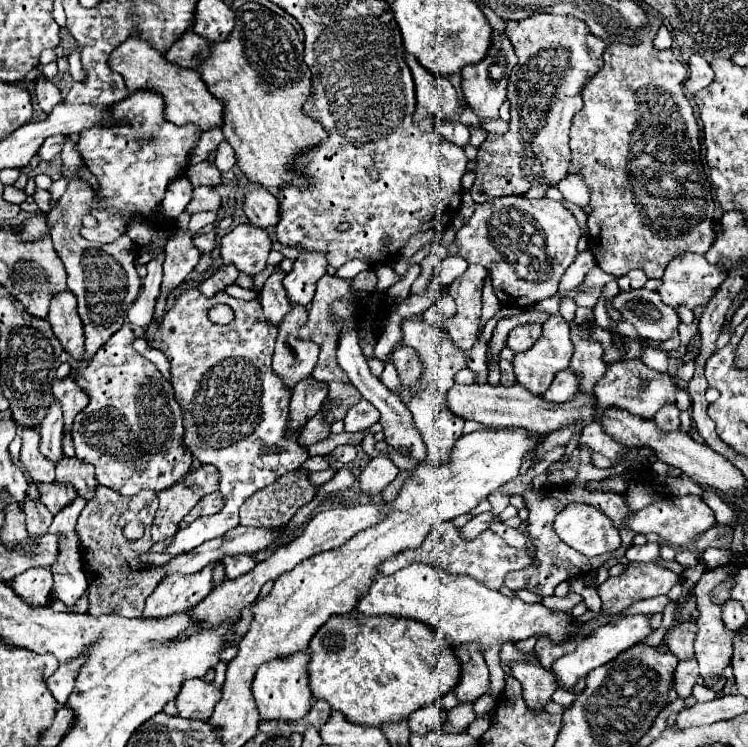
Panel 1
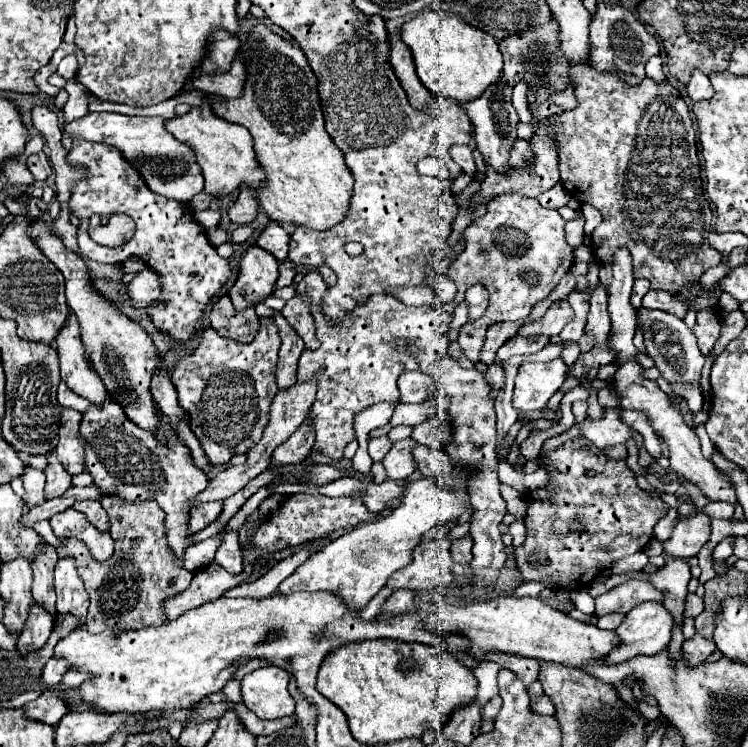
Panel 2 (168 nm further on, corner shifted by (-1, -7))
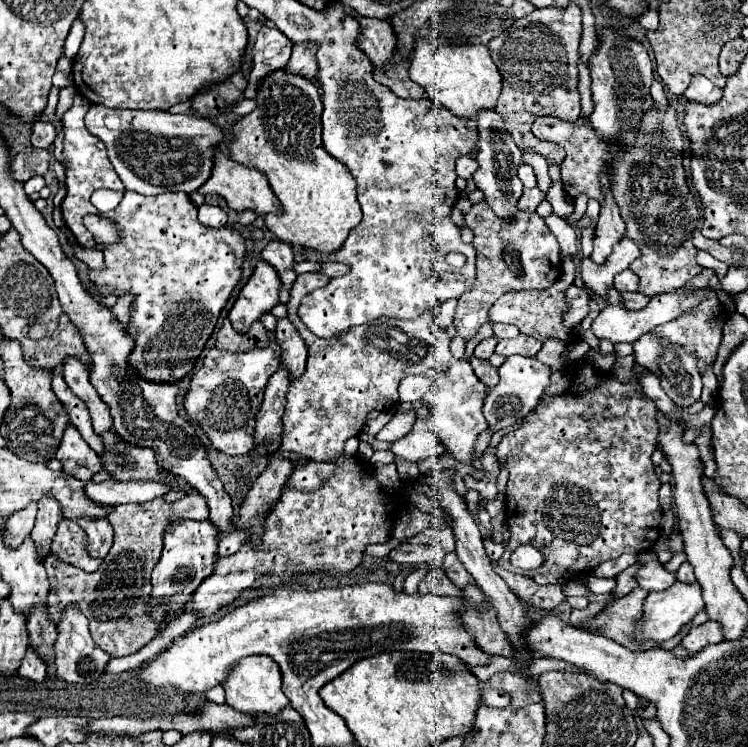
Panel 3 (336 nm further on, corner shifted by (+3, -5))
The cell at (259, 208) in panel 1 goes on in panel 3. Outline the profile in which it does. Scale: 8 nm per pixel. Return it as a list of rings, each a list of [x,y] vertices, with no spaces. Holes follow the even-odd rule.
[[[274,240],[274,242],[270,242],[264,248],[262,260],[268,262],[270,266],[274,266],[274,270],[278,272],[278,276],[280,276],[280,280],[282,280],[282,284],[286,288],[290,288],[294,284],[297,274],[294,272],[294,252],[292,252],[292,246]]]

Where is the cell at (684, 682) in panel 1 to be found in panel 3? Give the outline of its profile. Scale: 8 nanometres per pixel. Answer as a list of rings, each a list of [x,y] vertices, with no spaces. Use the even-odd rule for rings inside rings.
[[[708,620],[706,624],[700,624],[696,628],[692,628],[684,638],[682,638],[682,646],[690,652],[698,652],[702,650],[704,646],[708,644],[718,644],[724,640],[724,634],[722,634],[722,628],[718,622],[712,622]]]

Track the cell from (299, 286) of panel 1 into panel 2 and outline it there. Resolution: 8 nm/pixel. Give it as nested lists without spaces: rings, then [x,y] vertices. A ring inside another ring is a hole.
[[[296,294],[294,298],[290,298],[282,308],[282,314],[288,320],[288,324],[302,336],[302,340],[306,342],[306,348],[312,348],[312,350],[318,348],[318,340],[314,338],[314,330],[316,330],[314,316],[306,294]]]

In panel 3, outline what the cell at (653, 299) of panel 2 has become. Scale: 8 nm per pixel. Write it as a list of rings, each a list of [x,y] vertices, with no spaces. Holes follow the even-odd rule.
[[[638,292],[620,294],[620,298],[622,298],[622,304],[624,304],[624,308],[628,308],[628,310],[642,310],[642,308],[646,308],[646,304],[650,302],[648,298],[640,296]]]

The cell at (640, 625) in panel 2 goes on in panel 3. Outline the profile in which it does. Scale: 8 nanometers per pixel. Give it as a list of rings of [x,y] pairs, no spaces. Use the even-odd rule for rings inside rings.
[[[676,580],[668,590],[652,592],[652,594],[646,598],[644,618],[638,622],[634,638],[636,638],[638,642],[640,642],[640,640],[654,640],[654,642],[658,642],[658,644],[664,642],[664,640],[670,640],[670,638],[674,638],[674,636],[680,632],[680,628],[686,626],[702,608],[704,608],[704,600],[702,600],[700,584],[698,584],[698,582],[686,584],[686,582]]]

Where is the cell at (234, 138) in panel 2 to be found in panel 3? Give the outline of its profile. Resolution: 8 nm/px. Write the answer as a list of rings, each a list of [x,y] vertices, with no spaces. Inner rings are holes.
[[[220,150],[216,152],[214,158],[214,170],[212,176],[206,180],[206,184],[200,188],[202,194],[218,194],[226,200],[228,208],[232,208],[234,212],[244,212],[244,210],[254,210],[258,216],[266,216],[266,214],[280,214],[280,202],[278,198],[272,194],[268,180],[252,168],[240,166],[238,162],[232,162],[228,156],[224,156]]]

